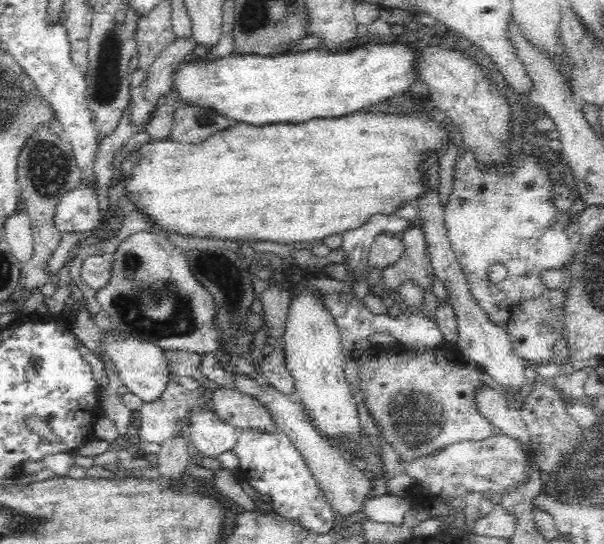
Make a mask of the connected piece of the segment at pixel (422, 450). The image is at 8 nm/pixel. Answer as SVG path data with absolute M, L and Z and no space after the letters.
M445 343L434 349L406 348L397 344L394 347L374 345L360 350L358 354L358 387L362 402L368 408L382 439L394 449L400 464L420 462L427 464L445 447L465 441L484 441L495 434L495 428L478 410L477 393L486 385L482 376L484 368L473 365L469 359L453 345Z

